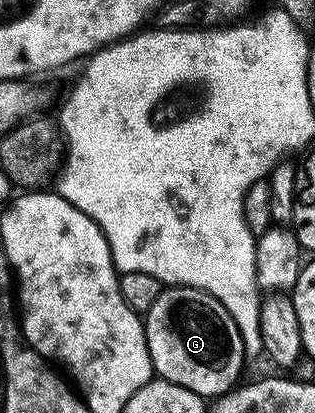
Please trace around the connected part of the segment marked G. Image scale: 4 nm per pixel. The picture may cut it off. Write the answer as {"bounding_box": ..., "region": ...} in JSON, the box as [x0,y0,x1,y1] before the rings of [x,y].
{"bounding_box":[145,286,245,397],"region":[[[164,286],[157,301],[153,301],[153,309],[145,312],[145,330],[151,365],[158,378],[167,379],[204,397],[224,395],[240,382],[239,374],[243,371],[245,360],[243,338],[229,309],[225,309],[225,305],[221,305],[221,301],[209,293],[199,291],[196,287]]]}

